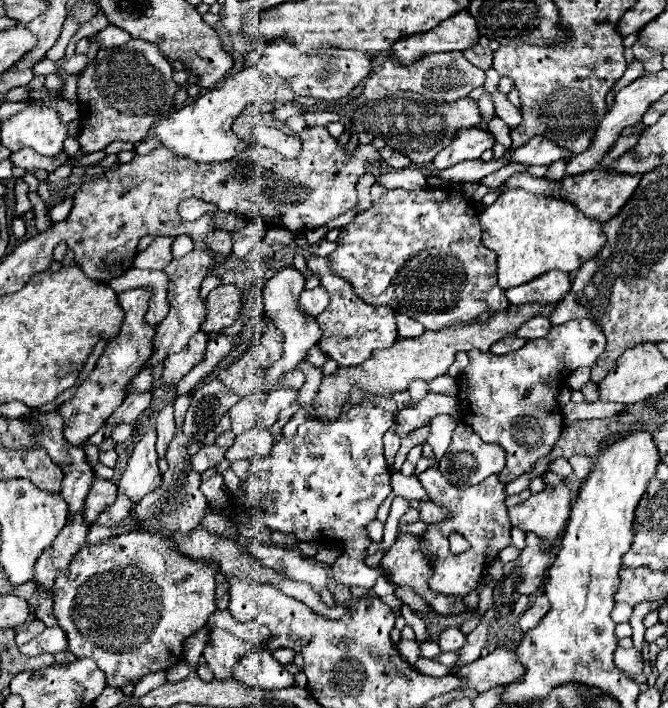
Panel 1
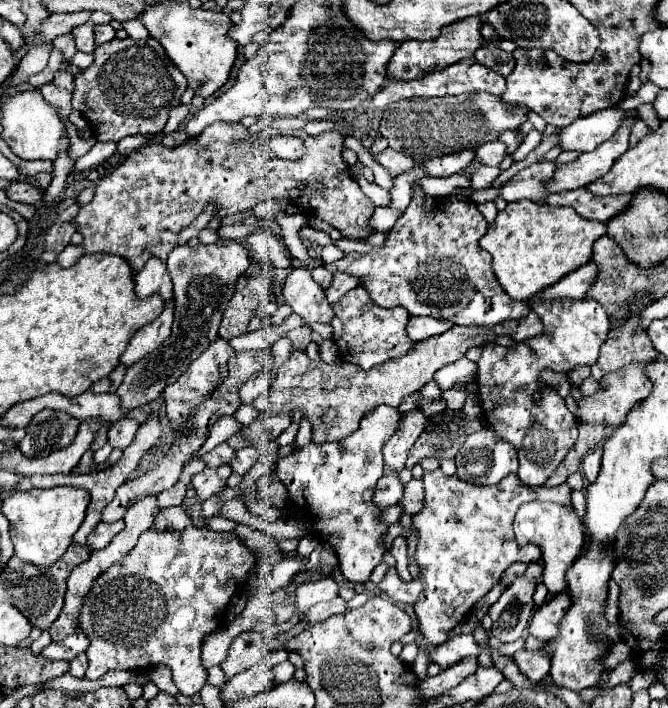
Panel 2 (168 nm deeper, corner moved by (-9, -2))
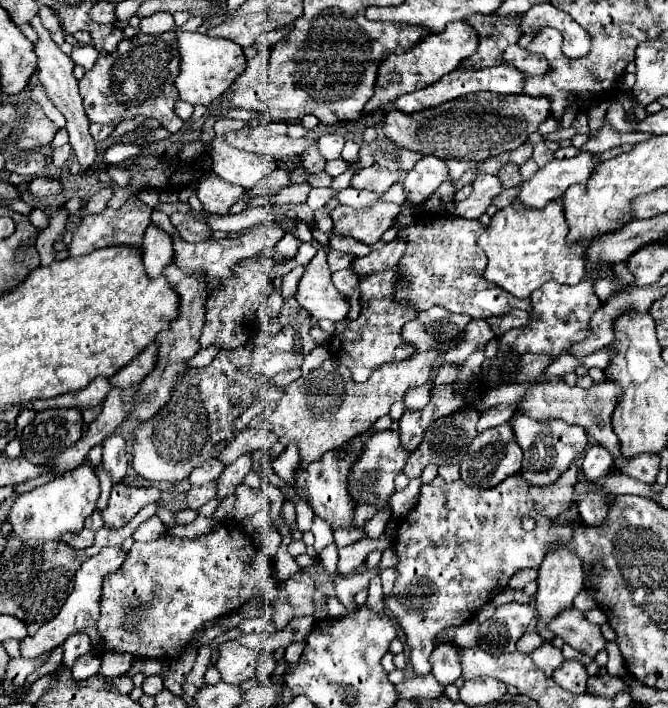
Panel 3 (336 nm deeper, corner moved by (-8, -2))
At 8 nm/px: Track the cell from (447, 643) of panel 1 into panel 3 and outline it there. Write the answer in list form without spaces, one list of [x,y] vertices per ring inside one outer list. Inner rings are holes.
[[[443,642],[431,654],[431,674],[439,684],[453,684],[461,676],[461,648],[453,642]]]

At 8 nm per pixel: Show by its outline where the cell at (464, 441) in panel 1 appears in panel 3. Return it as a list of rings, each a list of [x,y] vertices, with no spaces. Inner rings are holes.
[[[509,424],[487,428],[475,436],[475,440],[471,442],[471,446],[467,450],[467,456],[463,456],[463,464],[459,464],[461,480],[471,486],[477,486],[477,488],[491,488],[499,482],[503,482],[505,478],[517,474],[521,468],[521,460],[523,460],[521,448],[515,444]]]

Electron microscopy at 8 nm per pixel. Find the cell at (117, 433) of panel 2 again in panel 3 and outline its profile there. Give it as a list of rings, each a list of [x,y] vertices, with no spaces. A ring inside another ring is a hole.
[[[111,434],[103,440],[103,468],[113,476],[113,482],[121,482],[127,470],[127,442],[121,434]]]

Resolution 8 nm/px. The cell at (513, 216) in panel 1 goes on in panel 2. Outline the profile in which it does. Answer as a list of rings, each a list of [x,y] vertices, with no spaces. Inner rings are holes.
[[[520,200],[510,202],[502,212],[498,212],[496,220],[488,226],[488,232],[480,238],[480,248],[492,254],[492,270],[500,282],[500,286],[506,290],[508,296],[514,300],[530,300],[534,294],[542,292],[542,288],[548,288],[562,280],[566,274],[574,272],[582,264],[586,264],[592,256],[592,244],[606,234],[606,226],[582,218],[574,208],[562,208],[562,206],[536,206],[532,200]]]

